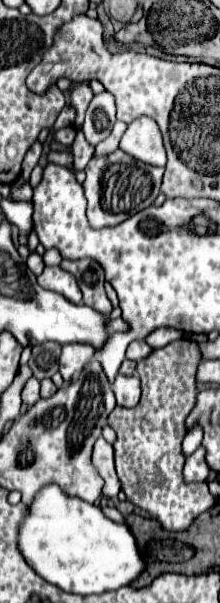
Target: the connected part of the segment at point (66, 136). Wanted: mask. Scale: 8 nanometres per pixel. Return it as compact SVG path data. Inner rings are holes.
M63 127L63 129L57 129L55 133L53 133L53 139L57 141L57 143L73 143L75 141L75 127Z

